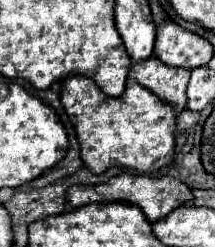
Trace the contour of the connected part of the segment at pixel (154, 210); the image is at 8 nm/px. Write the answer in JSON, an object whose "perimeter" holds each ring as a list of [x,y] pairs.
{"perimeter":[[[119,174],[111,180],[107,180],[105,184],[95,184],[95,186],[71,186],[67,190],[67,198],[69,204],[75,206],[83,206],[83,204],[91,204],[91,202],[129,202],[135,204],[143,210],[145,218],[149,222],[157,222],[159,218],[167,216],[171,210],[179,208],[183,202],[191,200],[191,188],[171,176],[161,176],[161,178],[153,178],[153,176],[137,176],[137,174]]]}

